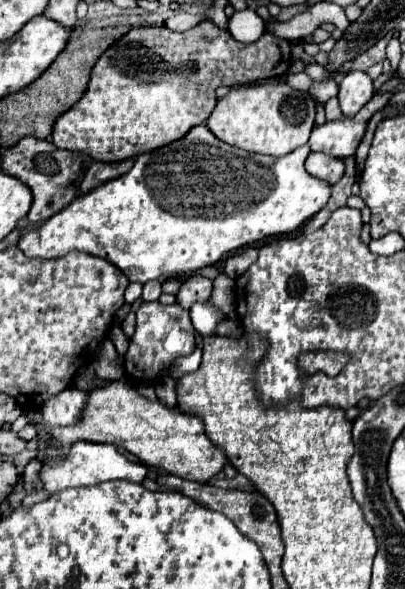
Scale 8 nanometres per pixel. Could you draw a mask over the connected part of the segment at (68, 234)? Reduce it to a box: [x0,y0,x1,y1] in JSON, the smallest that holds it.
[17,124,331,284]

